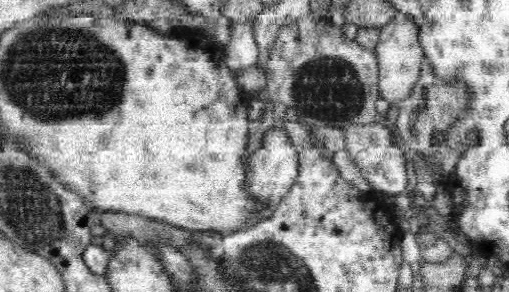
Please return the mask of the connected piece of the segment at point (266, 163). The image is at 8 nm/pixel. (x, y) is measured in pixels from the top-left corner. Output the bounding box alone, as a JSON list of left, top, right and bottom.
[247,127,299,207]

